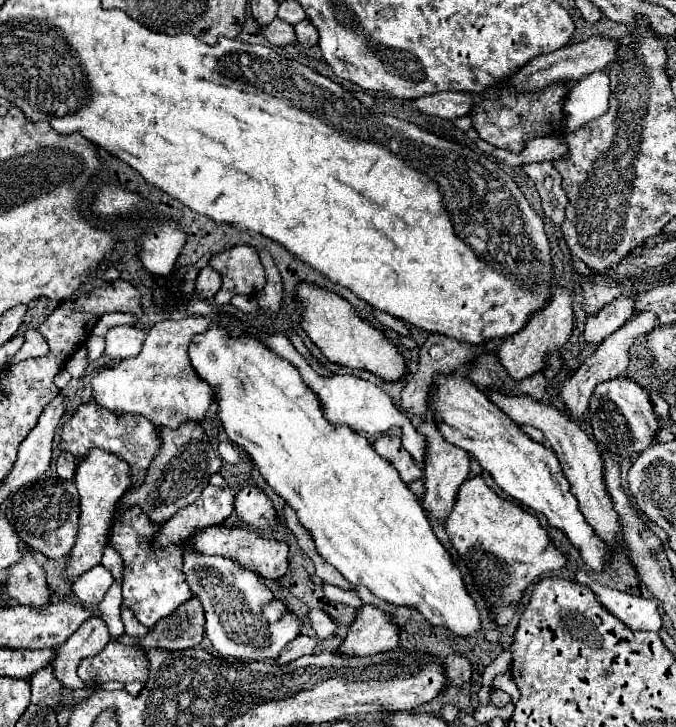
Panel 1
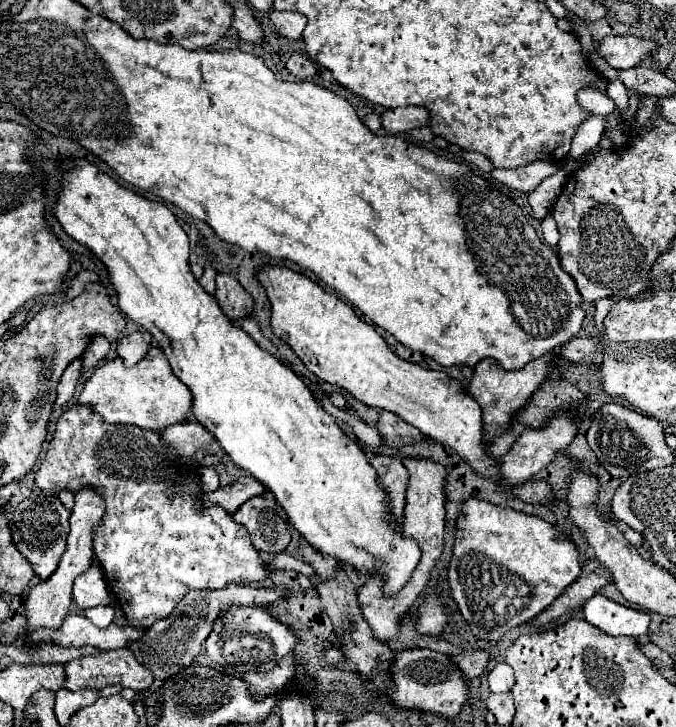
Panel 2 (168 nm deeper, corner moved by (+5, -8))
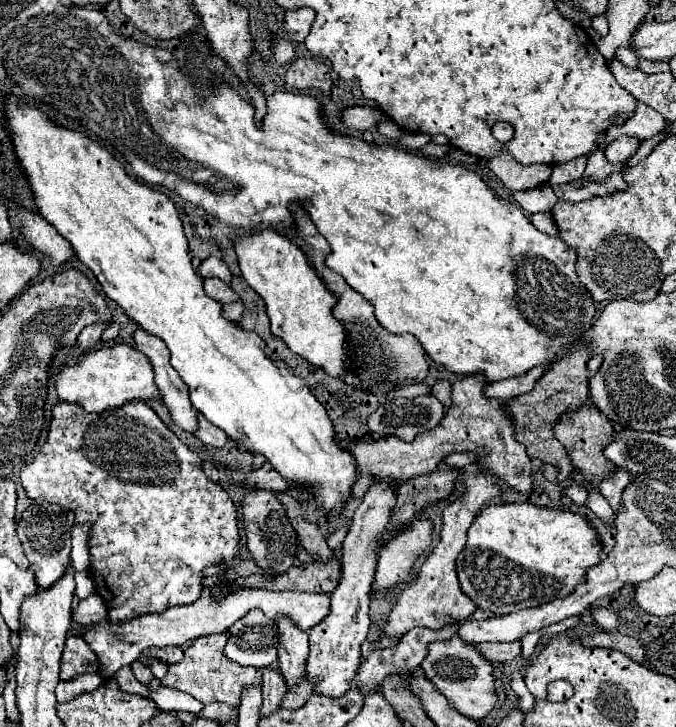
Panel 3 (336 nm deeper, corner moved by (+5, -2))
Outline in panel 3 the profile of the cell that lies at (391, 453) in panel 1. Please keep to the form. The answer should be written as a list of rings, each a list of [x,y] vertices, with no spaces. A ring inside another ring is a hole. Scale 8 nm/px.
[[[379,481],[369,487],[365,493],[361,505],[357,507],[349,533],[343,541],[343,555],[341,555],[341,567],[343,575],[337,585],[337,589],[331,593],[331,613],[311,629],[309,635],[309,659],[305,663],[305,679],[313,683],[313,693],[325,695],[325,697],[341,697],[345,689],[351,687],[353,675],[357,675],[357,669],[361,665],[361,643],[367,637],[369,631],[369,595],[371,595],[371,583],[375,577],[377,567],[377,549],[379,539],[387,531],[389,525],[389,513],[393,511],[395,503],[395,481]]]

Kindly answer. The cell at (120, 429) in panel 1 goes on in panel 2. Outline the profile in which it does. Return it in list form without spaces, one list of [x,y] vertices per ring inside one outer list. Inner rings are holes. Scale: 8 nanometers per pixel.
[[[73,405],[59,417],[49,451],[35,473],[35,483],[41,489],[53,493],[71,489],[75,493],[83,485],[93,485],[105,499],[107,513],[93,537],[95,557],[105,575],[109,575],[111,593],[129,619],[129,625],[137,625],[139,629],[149,629],[157,619],[167,617],[191,589],[223,589],[231,581],[257,583],[271,575],[261,553],[253,547],[247,529],[237,525],[233,517],[217,505],[205,509],[195,497],[195,487],[187,487],[185,495],[171,495],[175,479],[177,469],[167,459],[159,433],[137,425],[109,425],[87,405]]]

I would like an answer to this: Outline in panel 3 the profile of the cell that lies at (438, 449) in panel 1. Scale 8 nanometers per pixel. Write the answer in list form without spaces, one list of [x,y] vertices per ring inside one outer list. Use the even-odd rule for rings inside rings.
[[[413,519],[413,523],[407,525],[407,529],[403,529],[399,535],[389,539],[389,543],[379,551],[373,589],[383,589],[407,581],[415,557],[421,555],[421,551],[425,551],[431,543],[431,531],[433,525],[429,521]]]

